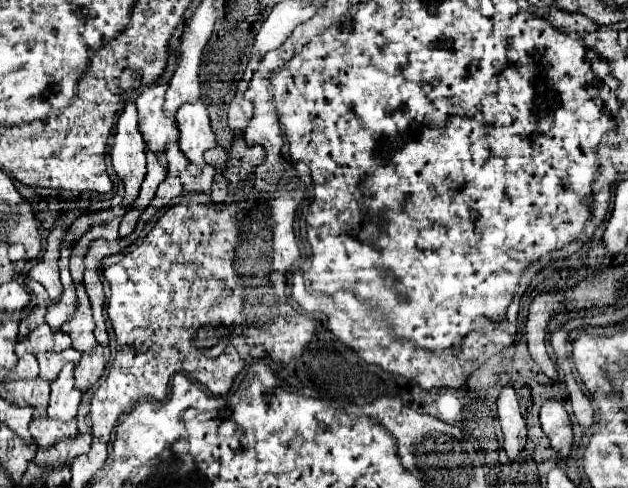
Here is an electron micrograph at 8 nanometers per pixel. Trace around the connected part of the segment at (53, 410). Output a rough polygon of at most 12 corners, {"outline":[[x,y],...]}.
{"outline":[[66,362],[52,382],[48,416],[72,420],[82,400],[74,364]]}

